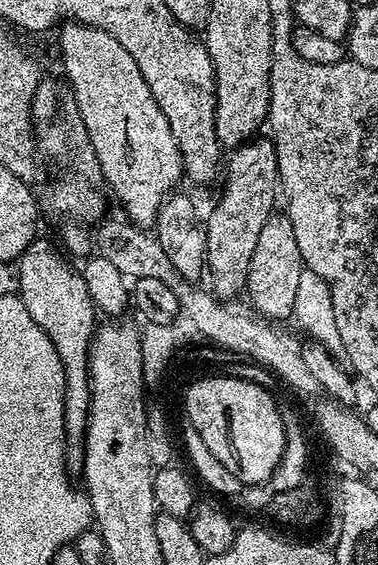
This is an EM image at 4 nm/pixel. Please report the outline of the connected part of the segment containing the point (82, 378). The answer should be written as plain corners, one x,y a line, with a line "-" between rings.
42,237
35,238
30,243
16,265
18,269
18,296
23,301
26,311
28,311
33,321
41,327
44,334
52,341
64,369
65,395
62,403
63,456
67,474
76,477
82,472
87,413
90,411
89,351
90,340
93,339
93,334
96,330
96,322
94,323
96,308
93,301
91,301
87,283
84,281
81,272
76,267
73,268
58,253
59,248
56,245
55,247
48,240
42,239

